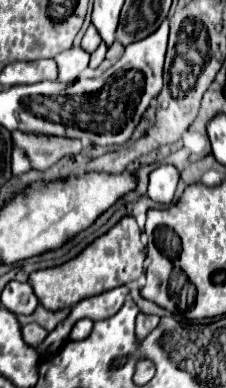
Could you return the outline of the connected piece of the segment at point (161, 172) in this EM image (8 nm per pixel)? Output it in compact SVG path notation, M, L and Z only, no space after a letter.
M164 164L158 166L152 174L150 174L150 186L148 186L148 196L156 202L172 202L174 194L176 194L176 186L180 180L180 170L172 164Z

